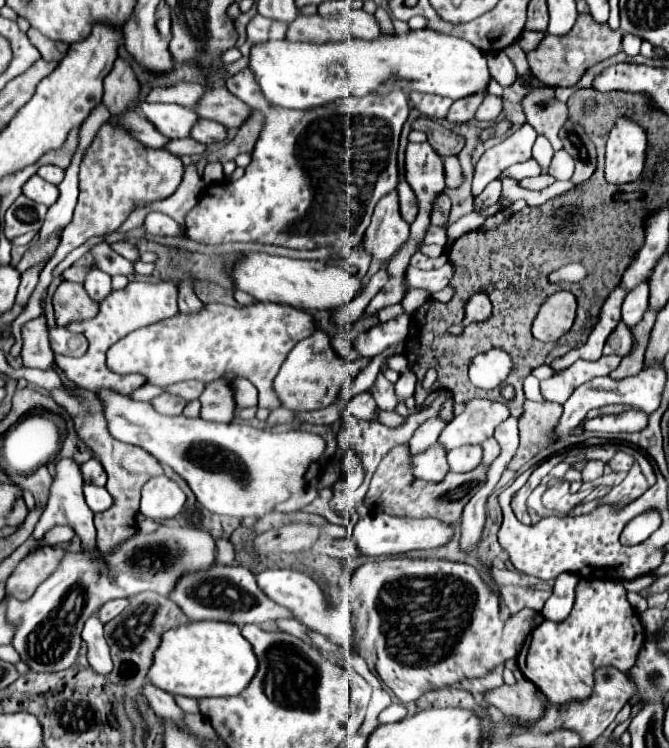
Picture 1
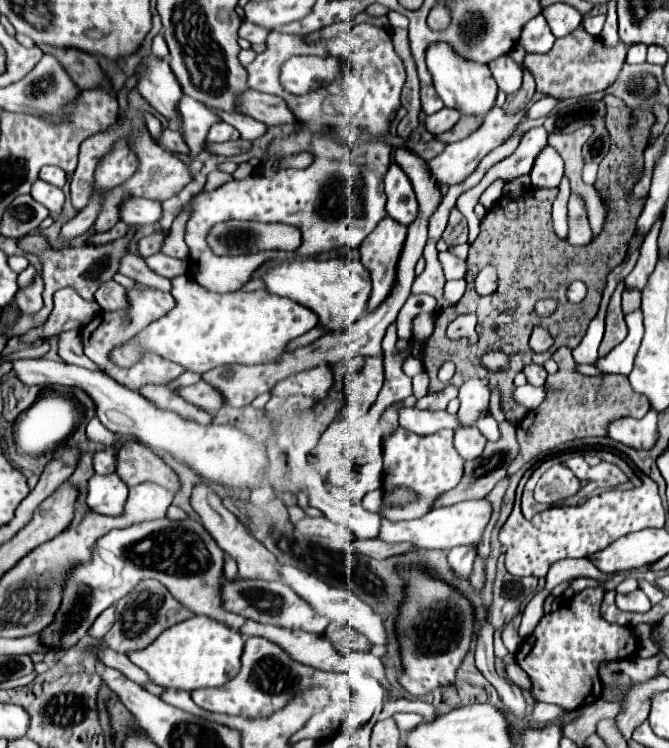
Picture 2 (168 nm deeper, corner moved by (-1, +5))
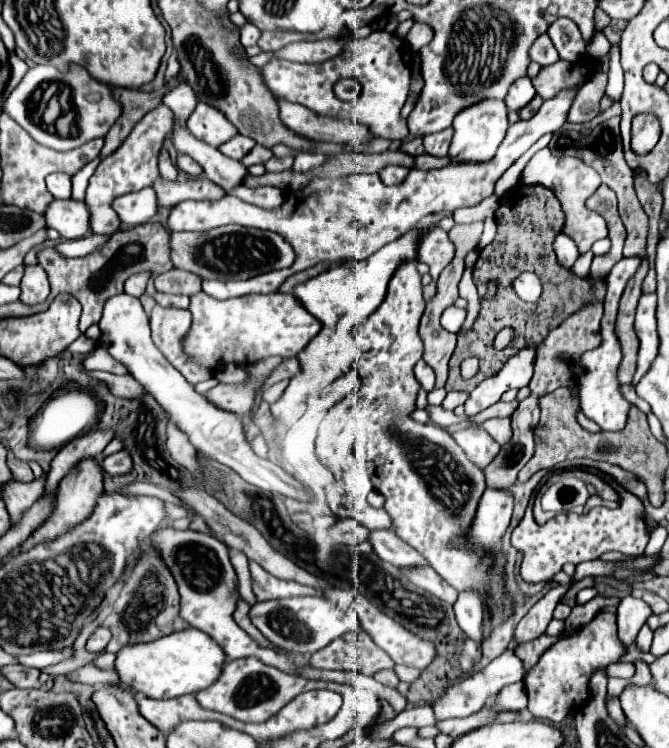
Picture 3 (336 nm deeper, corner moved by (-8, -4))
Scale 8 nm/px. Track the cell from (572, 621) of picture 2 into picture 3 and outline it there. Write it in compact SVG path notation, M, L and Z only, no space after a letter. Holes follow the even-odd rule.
M600 611L586 627L576 631L572 637L566 637L552 645L538 661L538 665L524 677L528 693L528 711L532 717L548 719L552 723L562 723L566 713L574 707L582 707L588 697L588 679L596 669L602 669L610 663L620 661L624 647L618 639L618 627L614 613Z

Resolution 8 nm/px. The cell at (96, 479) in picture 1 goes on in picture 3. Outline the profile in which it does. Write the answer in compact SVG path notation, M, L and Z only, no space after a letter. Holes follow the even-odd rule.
M126 449L118 451L118 453L112 453L108 457L104 457L102 461L102 467L106 473L110 475L126 475L132 471L132 459L130 459L130 453Z

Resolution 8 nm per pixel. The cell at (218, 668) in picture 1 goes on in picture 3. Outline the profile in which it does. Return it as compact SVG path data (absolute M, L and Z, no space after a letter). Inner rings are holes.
M188 627L178 633L170 633L152 643L126 645L116 653L114 669L120 675L120 681L132 687L136 693L144 693L154 699L170 699L186 693L198 693L222 673L226 655L222 649L202 631Z

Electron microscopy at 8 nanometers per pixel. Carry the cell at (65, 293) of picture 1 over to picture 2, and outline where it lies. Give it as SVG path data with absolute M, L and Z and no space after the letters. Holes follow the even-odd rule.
M61 288L55 292L55 308L49 314L47 322L31 330L27 336L23 336L25 342L35 342L37 338L47 338L47 336L57 336L63 330L81 330L95 314L101 312L95 300L85 300L77 294L73 288Z

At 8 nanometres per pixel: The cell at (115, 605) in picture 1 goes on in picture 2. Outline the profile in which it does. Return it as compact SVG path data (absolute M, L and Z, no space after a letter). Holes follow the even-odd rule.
M115 606L107 608L105 612L101 612L101 614L97 616L97 620L93 622L93 626L89 628L89 634L91 634L93 638L101 640L101 638L107 634L107 630L111 628L111 624L113 624L113 618L115 618Z

